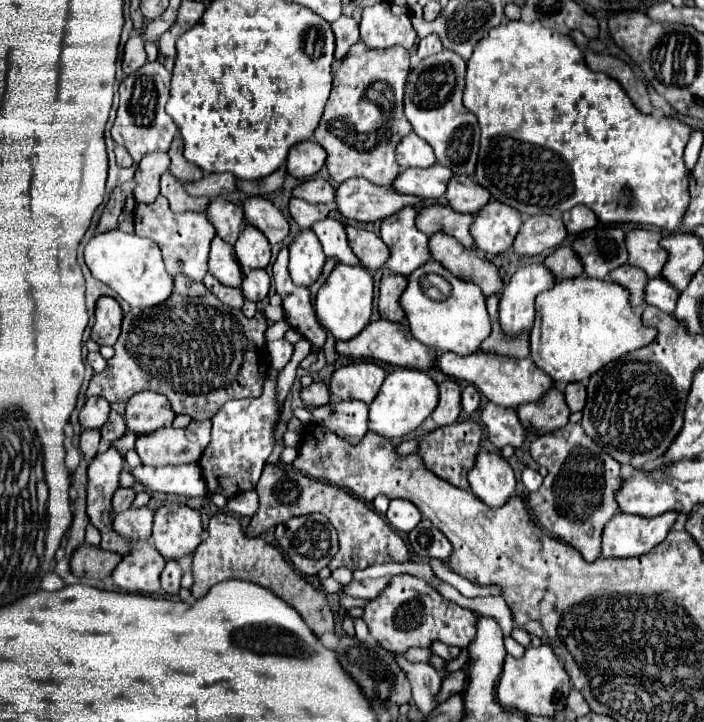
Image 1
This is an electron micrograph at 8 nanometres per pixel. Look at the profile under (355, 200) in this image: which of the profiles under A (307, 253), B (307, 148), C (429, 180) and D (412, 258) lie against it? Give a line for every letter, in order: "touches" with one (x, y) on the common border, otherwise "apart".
A: apart
B: apart
C: touches (407, 193)
D: touches (399, 211)

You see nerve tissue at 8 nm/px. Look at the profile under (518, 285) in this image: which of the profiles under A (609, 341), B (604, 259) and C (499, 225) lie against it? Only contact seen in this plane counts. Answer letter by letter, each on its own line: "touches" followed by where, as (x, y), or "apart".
A: touches (534, 304)
B: apart
C: apart

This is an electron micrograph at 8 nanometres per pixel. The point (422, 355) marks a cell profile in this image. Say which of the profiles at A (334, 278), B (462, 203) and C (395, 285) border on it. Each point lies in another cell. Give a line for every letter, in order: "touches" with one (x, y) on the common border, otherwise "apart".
A: touches (354, 336)
B: apart
C: touches (392, 321)

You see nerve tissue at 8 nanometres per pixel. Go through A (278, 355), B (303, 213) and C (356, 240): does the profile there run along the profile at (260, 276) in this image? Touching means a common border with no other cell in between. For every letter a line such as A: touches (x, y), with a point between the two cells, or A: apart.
A: apart
B: apart
C: apart

